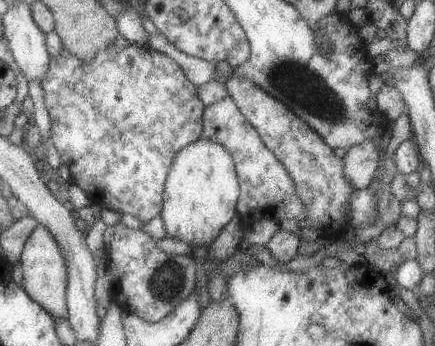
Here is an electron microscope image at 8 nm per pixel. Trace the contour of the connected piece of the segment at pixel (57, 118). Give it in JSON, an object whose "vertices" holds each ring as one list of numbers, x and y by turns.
{"vertices":[[114,44,108,45,106,49,98,51,92,62,88,64,84,63,82,59,78,59,76,55,72,55,70,51,63,50,58,57,50,57,48,71,46,71,44,79,42,79,42,89,45,93,46,108,50,112,51,142,58,150,60,158,62,158,62,165,67,166,70,172,68,181,80,186,92,203,100,204,103,210,107,209,121,214,130,214,145,224,160,215,163,207,165,182,168,178,168,171,170,171,170,167,174,163,176,153,182,147,201,139,204,133,203,117,205,106,200,101,200,97,198,97,198,86,188,81,182,67,165,54,148,47,138,47,138,45,130,44,125,48,116,47]]}

